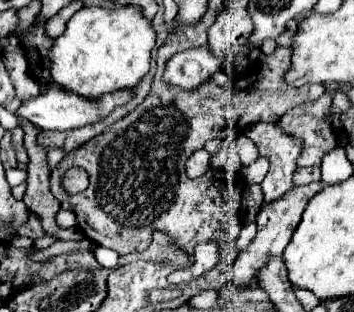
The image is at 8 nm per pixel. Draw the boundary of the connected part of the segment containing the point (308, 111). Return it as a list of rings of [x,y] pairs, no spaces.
[[[326,86],[326,94],[320,100],[294,108],[286,112],[284,118],[280,118],[278,126],[284,130],[284,134],[302,142],[302,150],[296,160],[298,168],[318,166],[322,156],[336,146],[332,126],[324,122],[328,106],[330,106],[330,92]]]

